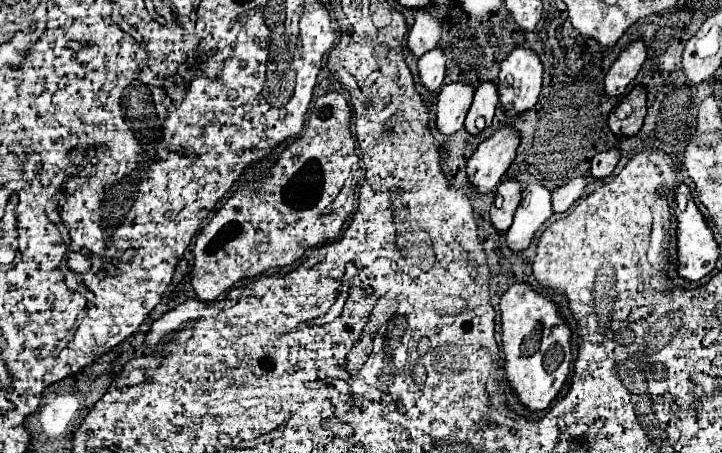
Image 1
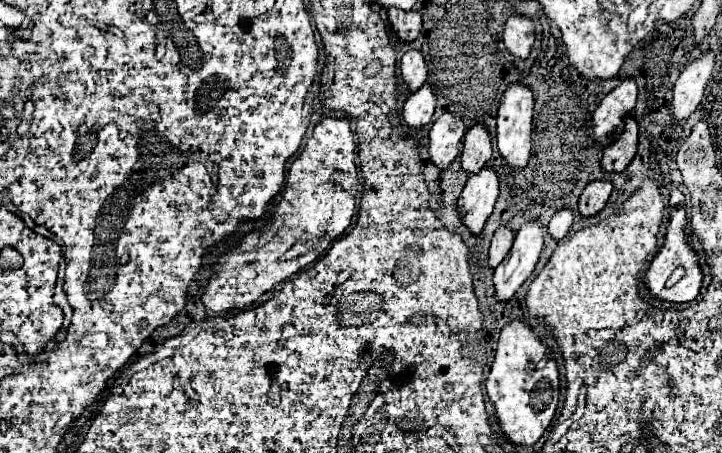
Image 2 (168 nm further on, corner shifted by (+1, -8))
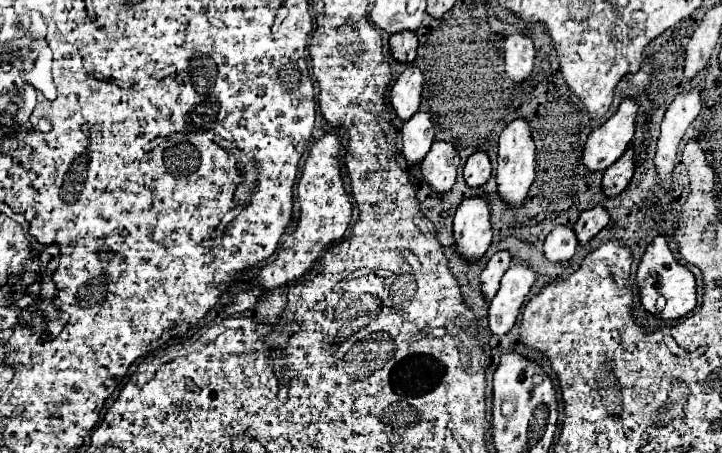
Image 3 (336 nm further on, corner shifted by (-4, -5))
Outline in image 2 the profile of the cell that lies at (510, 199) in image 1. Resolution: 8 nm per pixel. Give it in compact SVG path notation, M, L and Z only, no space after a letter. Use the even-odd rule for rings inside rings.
M499 226L495 230L491 248L489 248L489 266L491 268L497 268L501 264L501 260L507 256L507 252L511 250L511 244L513 244L513 236L515 236L515 232L509 226Z

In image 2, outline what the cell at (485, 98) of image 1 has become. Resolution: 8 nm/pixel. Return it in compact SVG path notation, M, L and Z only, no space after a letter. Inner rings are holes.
M477 122L465 132L463 142L463 154L461 154L461 166L465 172L475 174L479 172L485 162L491 158L491 138L489 130L483 122Z

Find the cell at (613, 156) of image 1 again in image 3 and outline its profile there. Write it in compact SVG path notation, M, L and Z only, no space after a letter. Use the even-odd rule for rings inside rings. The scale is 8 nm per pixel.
M596 205L590 211L584 211L574 225L578 245L586 245L588 241L592 241L608 225L608 219L610 217L602 205Z

